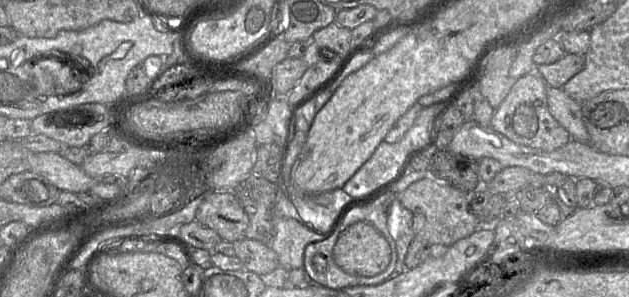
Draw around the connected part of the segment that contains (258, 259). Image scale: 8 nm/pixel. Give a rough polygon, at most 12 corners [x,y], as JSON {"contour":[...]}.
{"contour":[[248,238],[232,243],[246,270],[263,275],[279,267],[267,244]]}

